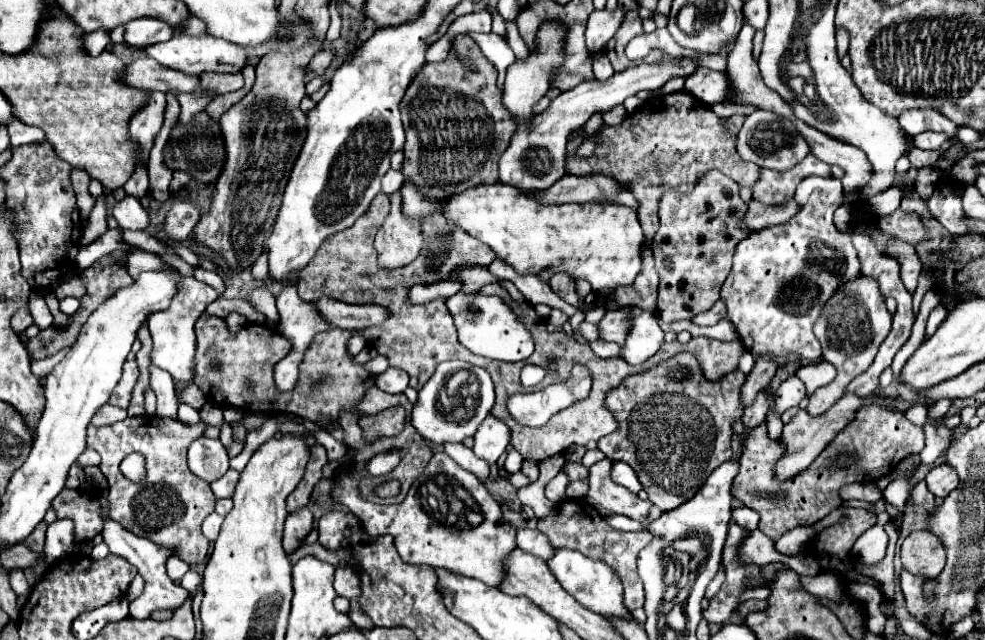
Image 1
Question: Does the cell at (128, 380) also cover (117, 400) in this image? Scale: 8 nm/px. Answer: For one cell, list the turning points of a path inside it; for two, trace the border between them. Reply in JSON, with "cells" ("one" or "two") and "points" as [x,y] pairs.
{"cells":"one","points":[[125,394]]}

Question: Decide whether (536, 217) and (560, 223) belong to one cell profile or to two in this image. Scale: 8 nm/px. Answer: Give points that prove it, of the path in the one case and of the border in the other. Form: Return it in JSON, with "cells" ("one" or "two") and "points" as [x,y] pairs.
{"cells":"one","points":[[548,219]]}

